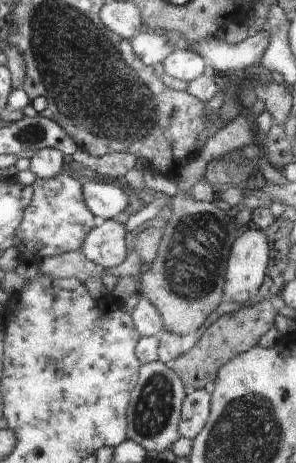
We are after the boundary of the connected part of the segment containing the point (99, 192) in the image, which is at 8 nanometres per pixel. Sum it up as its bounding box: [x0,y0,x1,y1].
[82,181,128,220]

